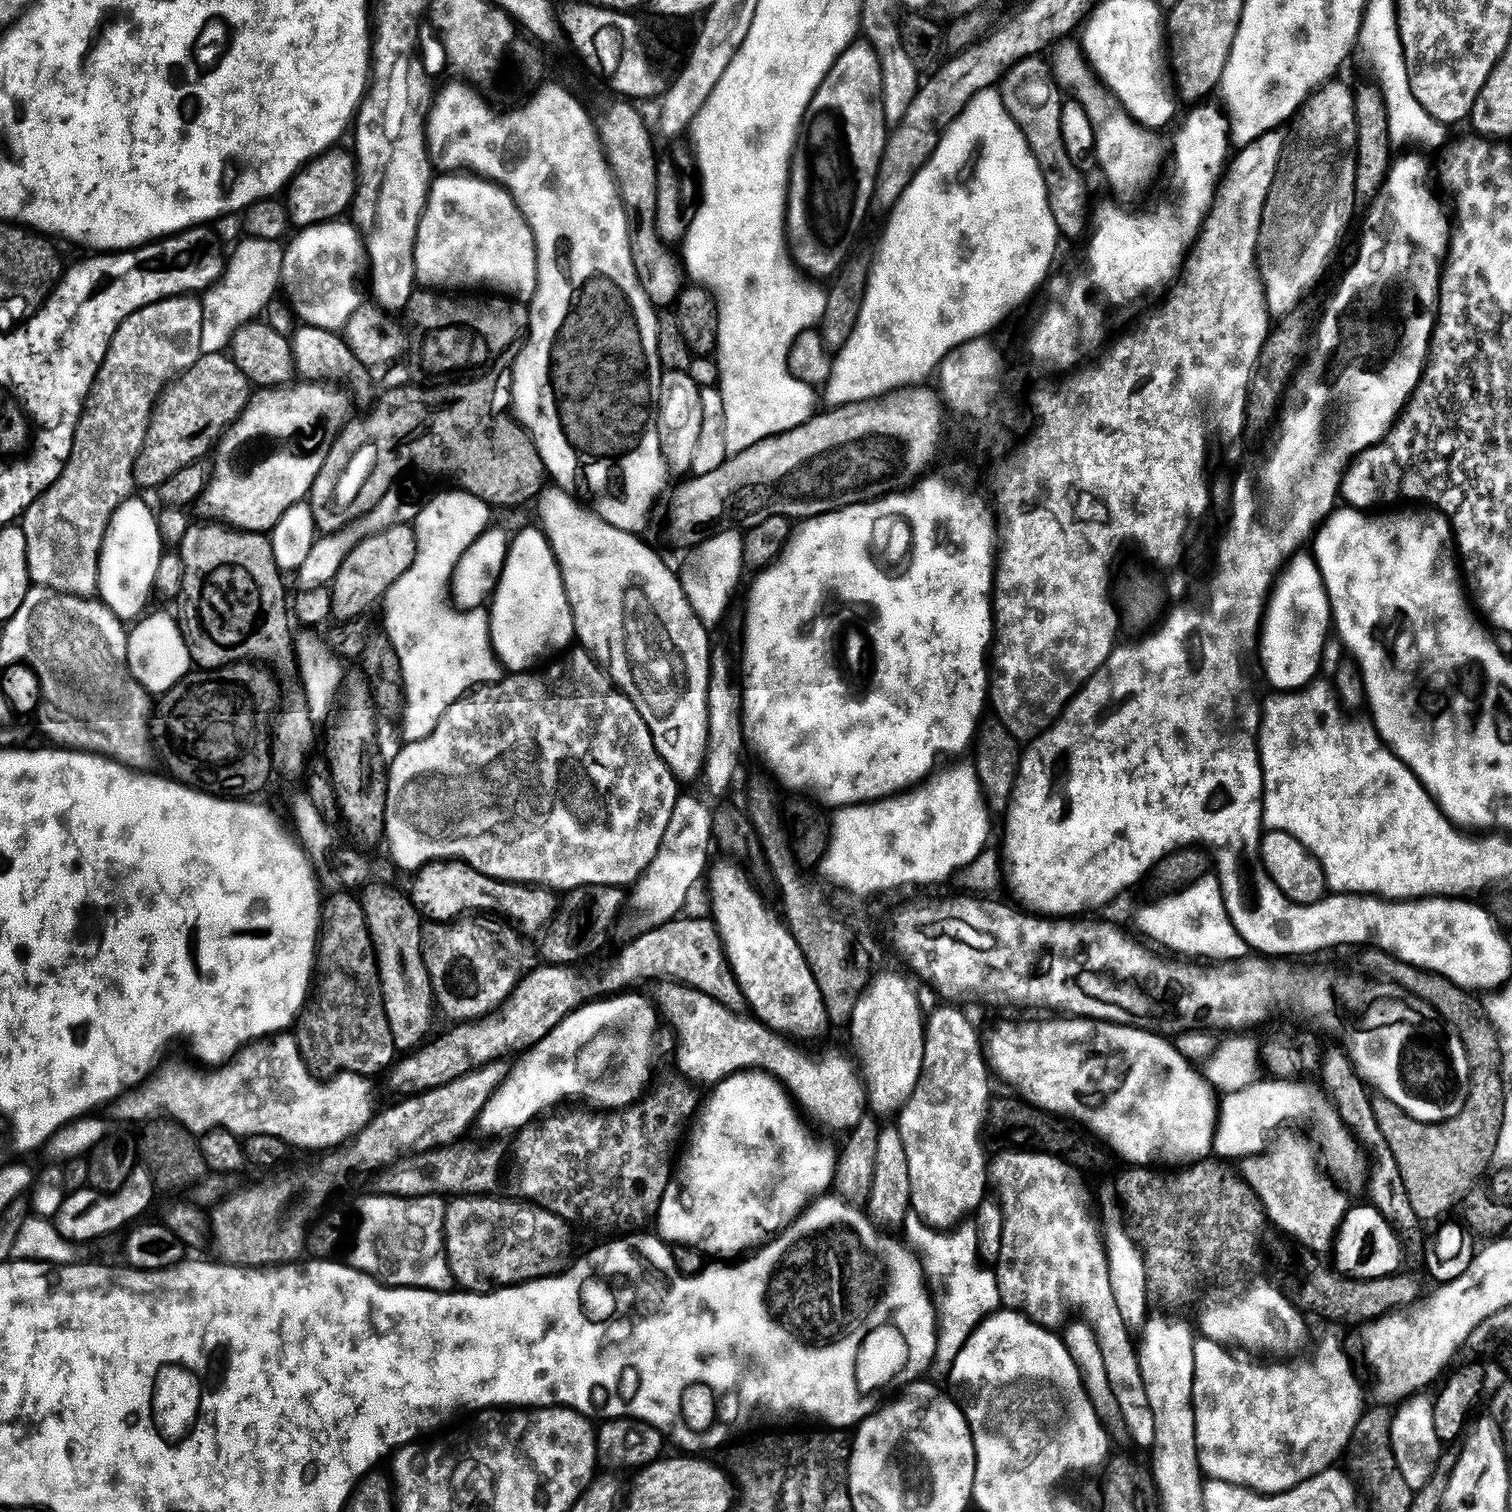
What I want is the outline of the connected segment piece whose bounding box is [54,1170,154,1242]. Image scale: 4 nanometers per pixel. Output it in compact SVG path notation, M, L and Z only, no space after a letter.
M137 1170L128 1179L123 1191L117 1193L115 1196L101 1194L95 1190L87 1191L73 1191L69 1194L62 1206L62 1210L54 1218L57 1230L67 1240L73 1242L96 1240L99 1236L108 1236L111 1232L118 1231L119 1228L125 1227L124 1229L127 1229L133 1222L139 1221L143 1217L140 1215L152 1204L154 1177L151 1171L144 1170L143 1172L143 1170Z

